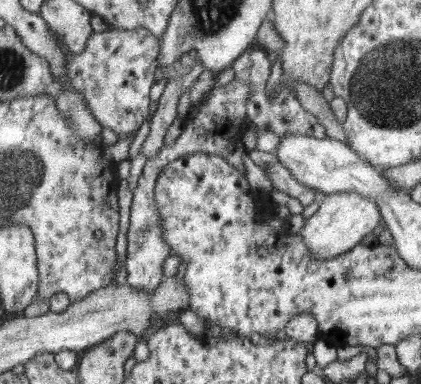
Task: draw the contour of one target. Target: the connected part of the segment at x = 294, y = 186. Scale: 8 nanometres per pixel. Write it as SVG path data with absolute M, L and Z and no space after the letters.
M279 161L277 164L269 164L267 172L269 175L266 176L270 180L274 190L278 190L290 197L298 199L302 206L312 205L314 201L318 201L316 194L322 195L317 189L300 183L293 176L293 172L287 169L287 167Z

